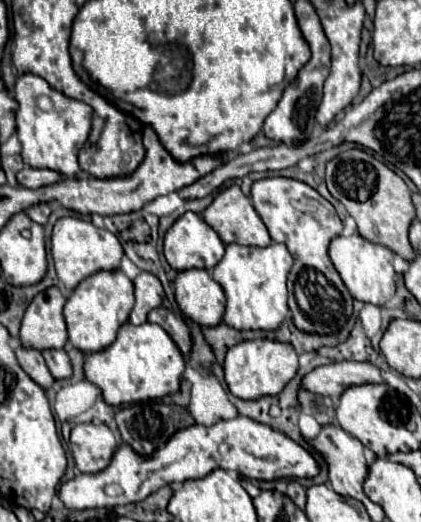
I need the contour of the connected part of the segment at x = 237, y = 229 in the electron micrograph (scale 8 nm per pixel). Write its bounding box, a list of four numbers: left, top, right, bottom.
[201,185,271,247]

